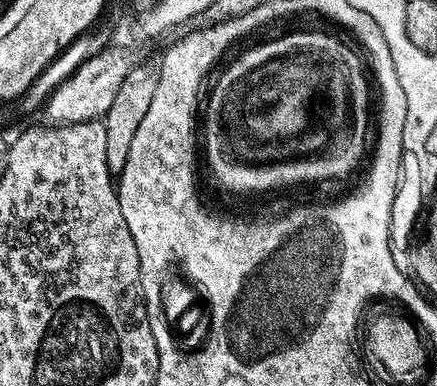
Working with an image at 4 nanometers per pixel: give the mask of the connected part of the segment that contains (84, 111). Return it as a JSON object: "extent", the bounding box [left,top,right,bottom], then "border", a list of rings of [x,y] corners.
{"extent":[43,48,135,124],"border":[[[106,48],[97,55],[86,58],[74,72],[47,98],[43,112],[53,124],[74,124],[84,120],[104,117],[110,110],[117,92],[135,65],[135,58],[123,48]]]}

